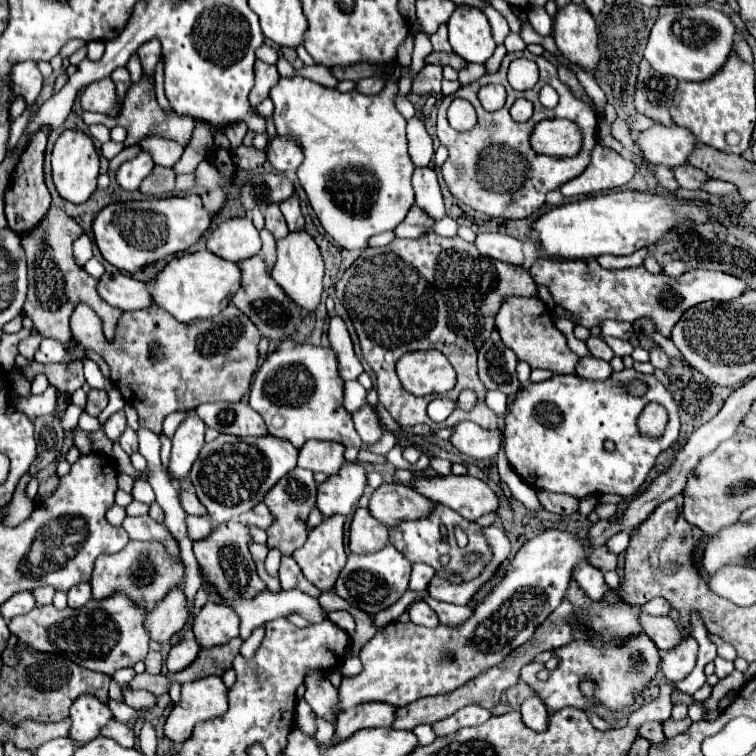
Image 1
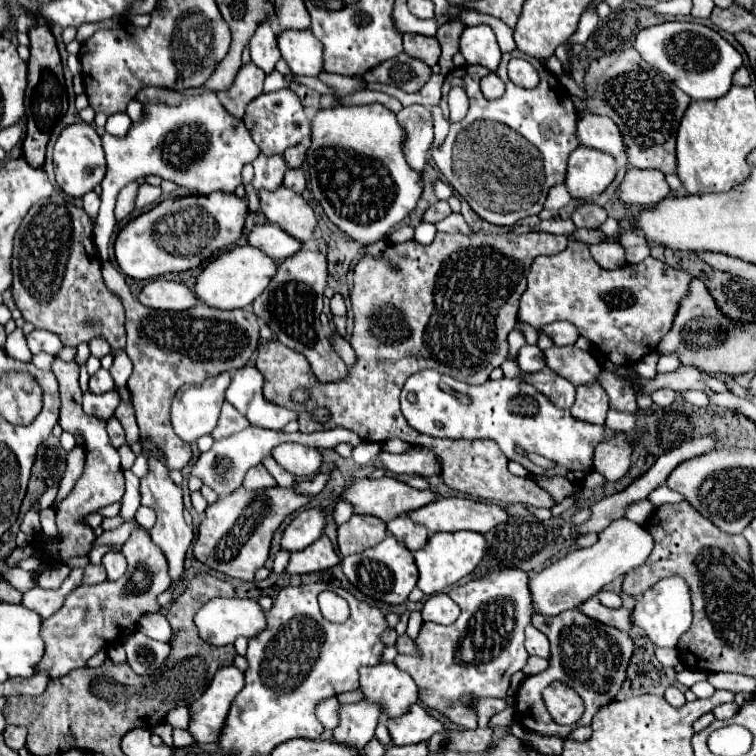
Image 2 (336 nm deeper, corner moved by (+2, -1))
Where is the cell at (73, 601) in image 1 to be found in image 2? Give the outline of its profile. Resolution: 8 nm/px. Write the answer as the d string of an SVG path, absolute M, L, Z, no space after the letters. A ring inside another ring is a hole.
M102 563L100 565L88 565L84 569L84 579L82 579L84 585L96 585L102 581L106 581L106 569Z

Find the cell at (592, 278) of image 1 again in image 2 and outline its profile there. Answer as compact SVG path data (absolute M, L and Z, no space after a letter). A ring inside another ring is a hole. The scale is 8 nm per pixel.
M570 239L562 253L534 259L518 317L534 329L552 321L568 321L612 363L630 367L654 351L670 331L674 311L682 295L686 295L690 279L686 271L672 269L654 257L612 271L602 269L584 243Z

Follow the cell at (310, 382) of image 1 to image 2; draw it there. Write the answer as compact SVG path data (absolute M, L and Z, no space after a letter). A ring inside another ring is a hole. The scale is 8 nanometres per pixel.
M246 365L234 371L232 383L224 393L224 399L234 405L252 425L266 429L282 429L286 423L296 419L294 411L270 403L262 395L262 375L256 367Z

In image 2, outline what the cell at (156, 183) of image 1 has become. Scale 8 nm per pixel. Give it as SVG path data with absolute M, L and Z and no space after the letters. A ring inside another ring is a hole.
M130 183L126 185L118 199L116 199L116 209L114 209L114 215L116 215L116 221L122 221L124 217L128 217L134 209L134 197L136 197L136 191L138 191L138 183Z

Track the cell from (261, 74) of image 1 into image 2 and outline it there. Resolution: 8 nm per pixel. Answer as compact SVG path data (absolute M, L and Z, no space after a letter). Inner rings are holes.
M254 63L242 65L234 83L226 91L218 91L218 99L226 107L226 111L232 111L232 115L242 117L250 99L262 93L262 83L264 83L262 69L258 69Z

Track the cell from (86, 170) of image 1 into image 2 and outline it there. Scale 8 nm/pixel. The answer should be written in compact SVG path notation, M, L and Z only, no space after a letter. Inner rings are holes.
M88 123L68 125L60 133L54 145L54 169L56 169L56 183L72 197L82 197L104 179L104 171L106 171L104 149L100 145L100 135L92 125Z

